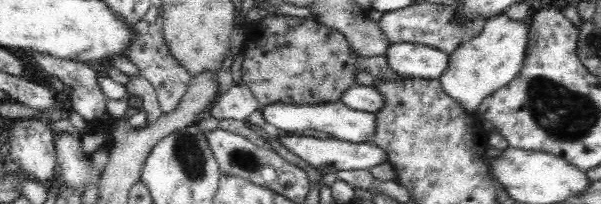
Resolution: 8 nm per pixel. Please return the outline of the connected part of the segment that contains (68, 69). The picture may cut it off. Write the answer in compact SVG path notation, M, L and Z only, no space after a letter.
M33 49L23 51L28 57L32 57L45 73L57 77L64 86L72 87L73 111L85 122L91 122L107 113L106 96L98 88L96 72L88 64L73 59L60 59Z

